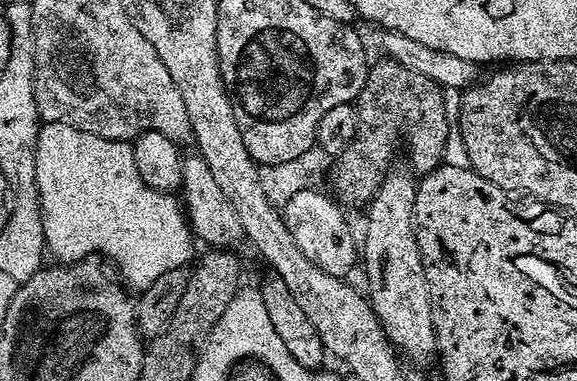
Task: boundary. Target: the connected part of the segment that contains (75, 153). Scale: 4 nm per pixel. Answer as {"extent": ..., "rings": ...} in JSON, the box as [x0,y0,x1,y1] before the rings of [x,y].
{"extent":[36,123,192,289],"rings":[[[42,123],[38,128],[38,140],[36,141],[36,185],[38,186],[40,205],[42,206],[46,251],[49,254],[54,254],[58,258],[55,260],[59,264],[75,263],[81,259],[86,259],[89,255],[100,255],[114,264],[115,268],[120,272],[121,278],[131,288],[145,289],[152,286],[156,281],[156,277],[164,277],[164,273],[168,273],[177,267],[185,268],[191,262],[190,243],[192,244],[192,232],[183,204],[173,194],[152,189],[142,180],[140,173],[136,173],[134,149],[129,142],[121,143],[104,137],[96,137],[92,133],[84,133],[72,125],[64,125],[63,123]]]}

